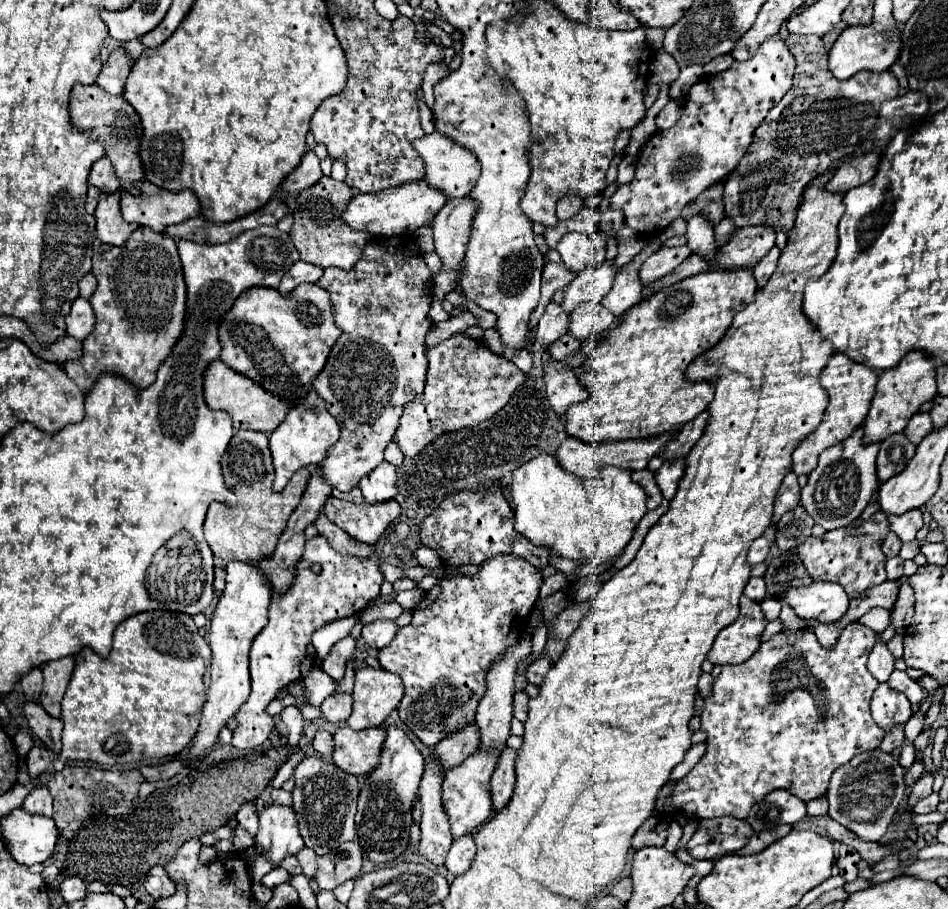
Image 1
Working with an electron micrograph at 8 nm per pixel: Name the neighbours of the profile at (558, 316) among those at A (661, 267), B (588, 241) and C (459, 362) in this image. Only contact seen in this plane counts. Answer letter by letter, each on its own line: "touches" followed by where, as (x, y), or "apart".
A: apart
B: apart
C: apart

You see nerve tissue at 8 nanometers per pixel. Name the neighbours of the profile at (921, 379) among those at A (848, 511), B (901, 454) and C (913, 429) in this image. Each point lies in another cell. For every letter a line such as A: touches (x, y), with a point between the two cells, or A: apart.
A: touches (862, 439)
B: touches (890, 436)
C: touches (909, 420)

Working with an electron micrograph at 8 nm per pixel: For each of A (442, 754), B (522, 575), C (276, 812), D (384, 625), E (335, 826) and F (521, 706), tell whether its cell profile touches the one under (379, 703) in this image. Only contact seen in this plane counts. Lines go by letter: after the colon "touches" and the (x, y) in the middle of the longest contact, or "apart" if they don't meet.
A: apart
B: touches (400, 679)
C: apart
D: apart
E: apart
F: apart

